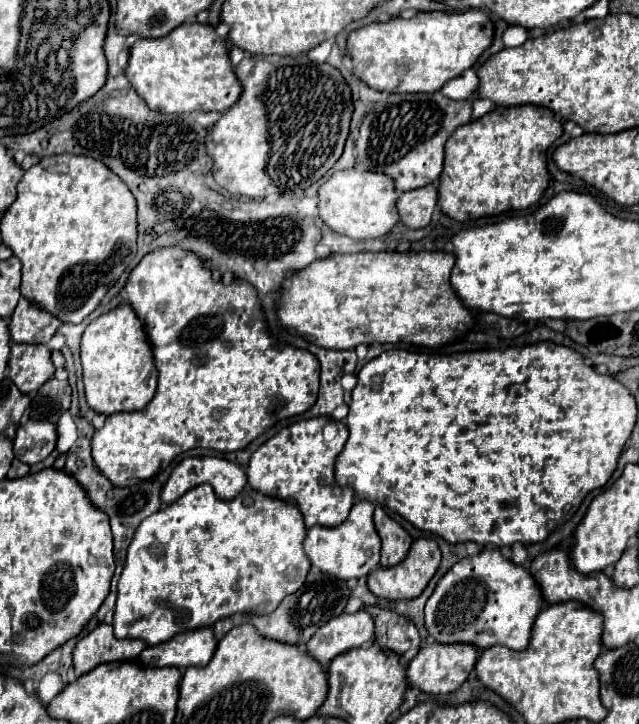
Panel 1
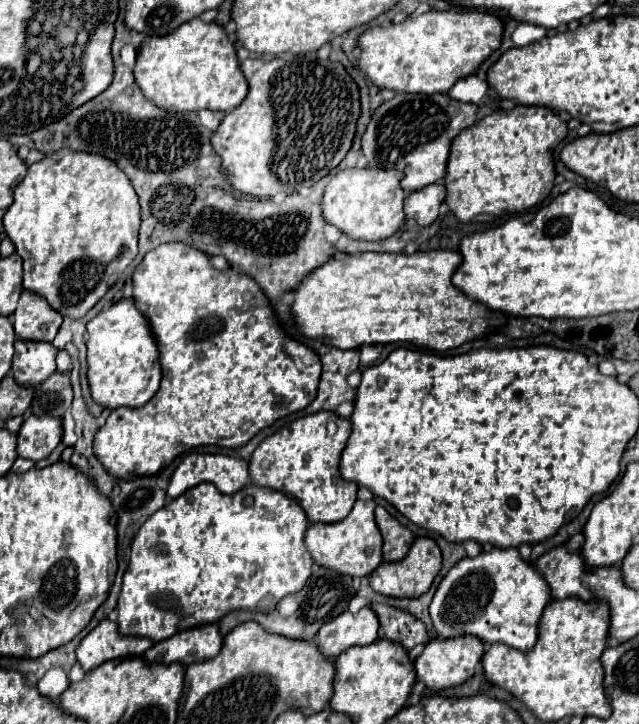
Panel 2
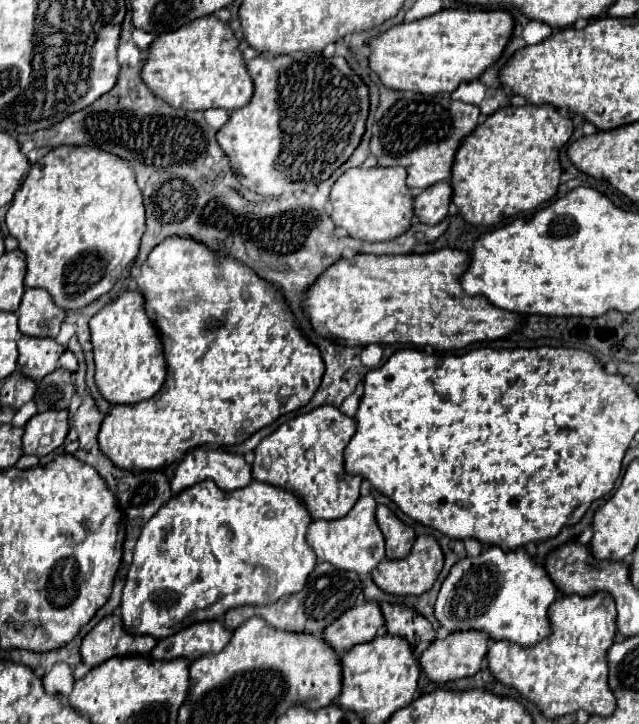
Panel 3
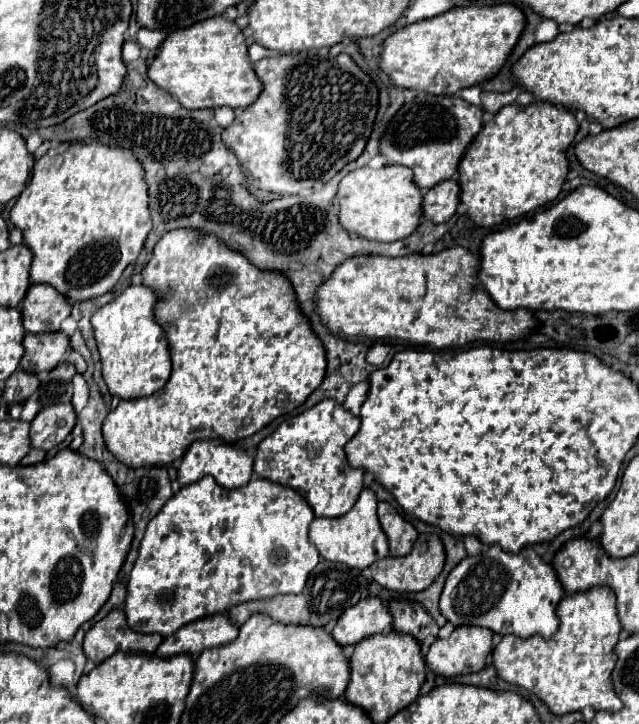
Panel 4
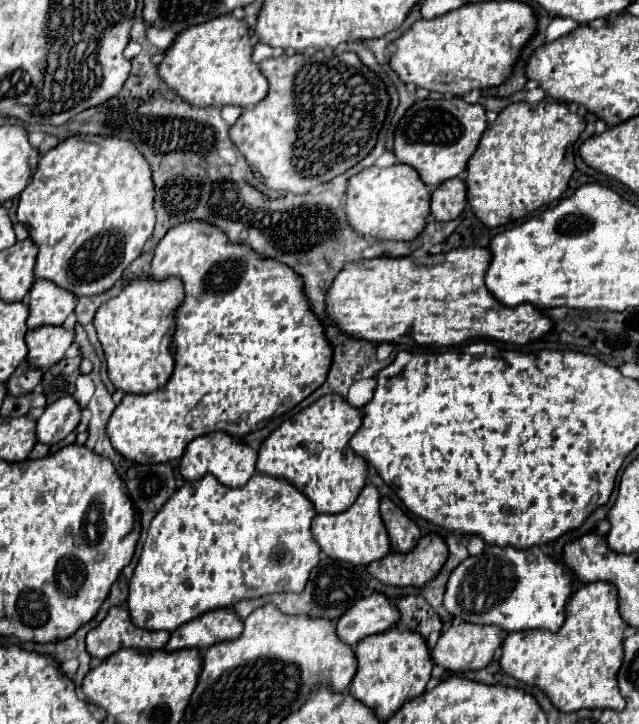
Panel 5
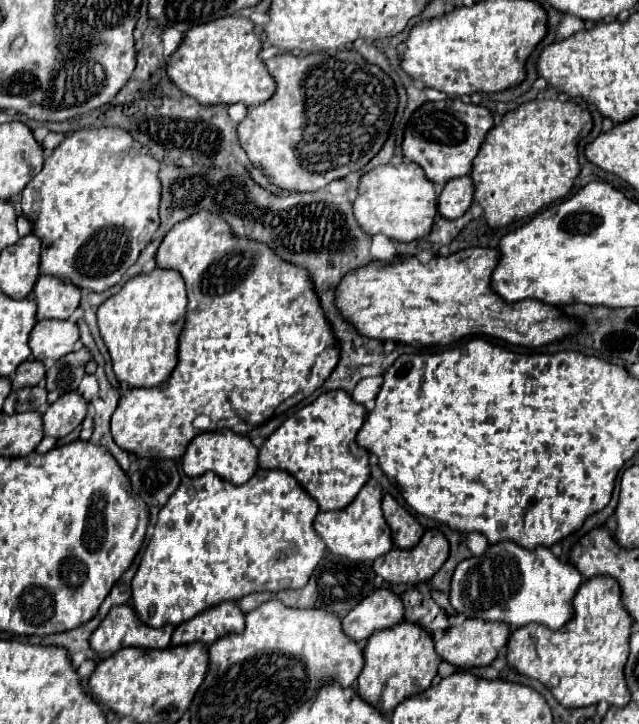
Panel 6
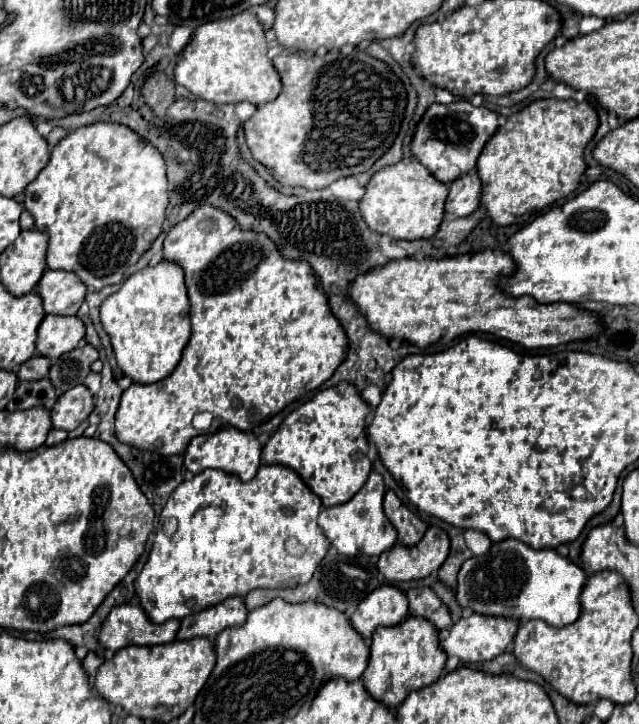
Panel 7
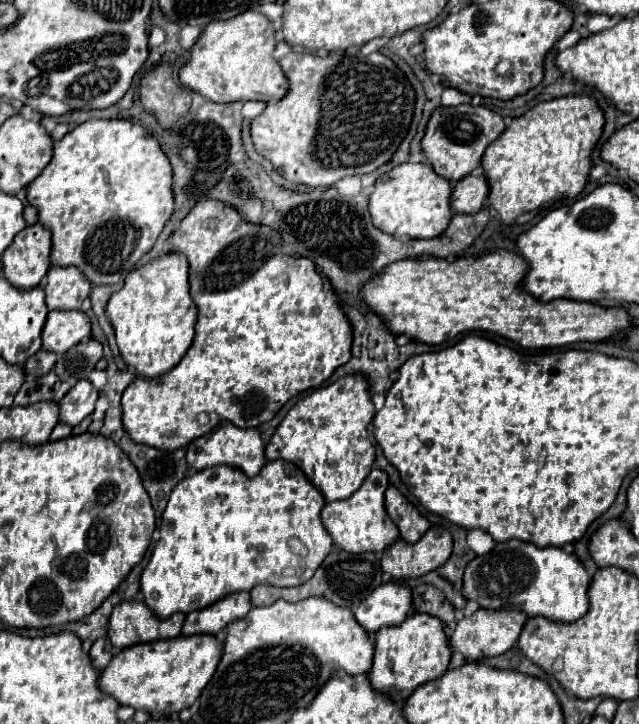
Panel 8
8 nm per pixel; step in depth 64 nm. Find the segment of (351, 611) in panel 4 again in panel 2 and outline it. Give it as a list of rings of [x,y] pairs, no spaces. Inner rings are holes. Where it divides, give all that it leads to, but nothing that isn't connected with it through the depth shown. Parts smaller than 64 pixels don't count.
[[[368,606],[358,614],[342,612],[336,620],[324,624],[320,634],[316,634],[318,652],[322,652],[324,658],[336,658],[352,646],[372,644],[378,638],[378,626],[378,618]]]

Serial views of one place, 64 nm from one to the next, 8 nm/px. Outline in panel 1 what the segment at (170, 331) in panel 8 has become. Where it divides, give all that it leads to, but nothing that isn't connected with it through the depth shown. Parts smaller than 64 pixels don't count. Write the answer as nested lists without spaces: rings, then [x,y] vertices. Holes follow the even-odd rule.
[[[130,304],[104,312],[86,326],[80,340],[80,360],[86,400],[96,414],[112,416],[116,412],[144,410],[156,392],[158,372],[154,368],[150,344]]]

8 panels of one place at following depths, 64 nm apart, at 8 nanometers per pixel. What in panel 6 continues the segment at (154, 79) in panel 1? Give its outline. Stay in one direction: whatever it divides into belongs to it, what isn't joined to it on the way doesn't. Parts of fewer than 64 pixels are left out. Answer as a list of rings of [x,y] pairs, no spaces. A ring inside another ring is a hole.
[[[224,16],[200,26],[194,26],[186,32],[184,40],[180,42],[178,50],[168,58],[166,74],[168,78],[186,94],[198,100],[200,104],[236,104],[242,102],[246,106],[256,106],[266,102],[274,94],[274,80],[268,74],[264,62],[258,58],[260,52],[260,36],[254,32],[254,24],[248,18],[238,16]]]

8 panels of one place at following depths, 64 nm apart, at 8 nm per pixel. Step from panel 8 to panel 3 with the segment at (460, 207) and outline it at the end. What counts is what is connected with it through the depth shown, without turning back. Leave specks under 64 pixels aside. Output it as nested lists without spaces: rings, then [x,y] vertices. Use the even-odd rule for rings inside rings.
[[[438,182],[418,196],[414,196],[414,216],[422,224],[438,224],[446,212],[452,198],[452,188],[448,182]]]

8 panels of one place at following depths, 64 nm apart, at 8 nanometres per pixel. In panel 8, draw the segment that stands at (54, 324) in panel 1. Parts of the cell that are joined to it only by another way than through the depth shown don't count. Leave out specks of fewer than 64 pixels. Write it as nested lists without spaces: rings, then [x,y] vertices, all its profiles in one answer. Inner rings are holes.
[[[52,266],[44,280],[44,292],[50,310],[80,310],[90,294],[90,282],[76,268]]]

